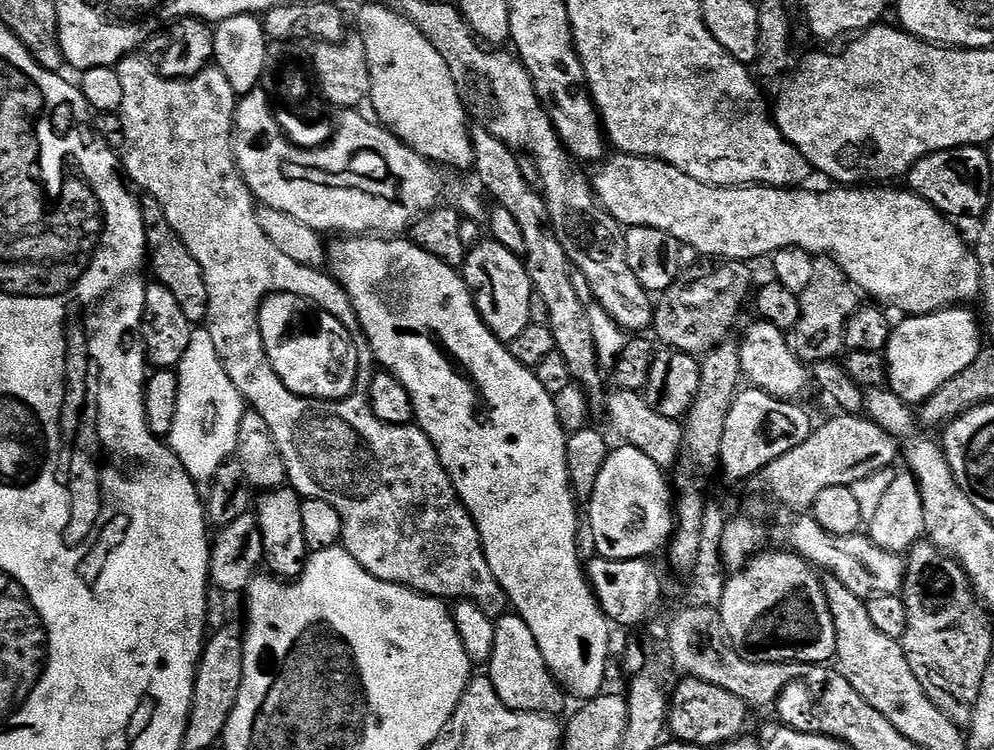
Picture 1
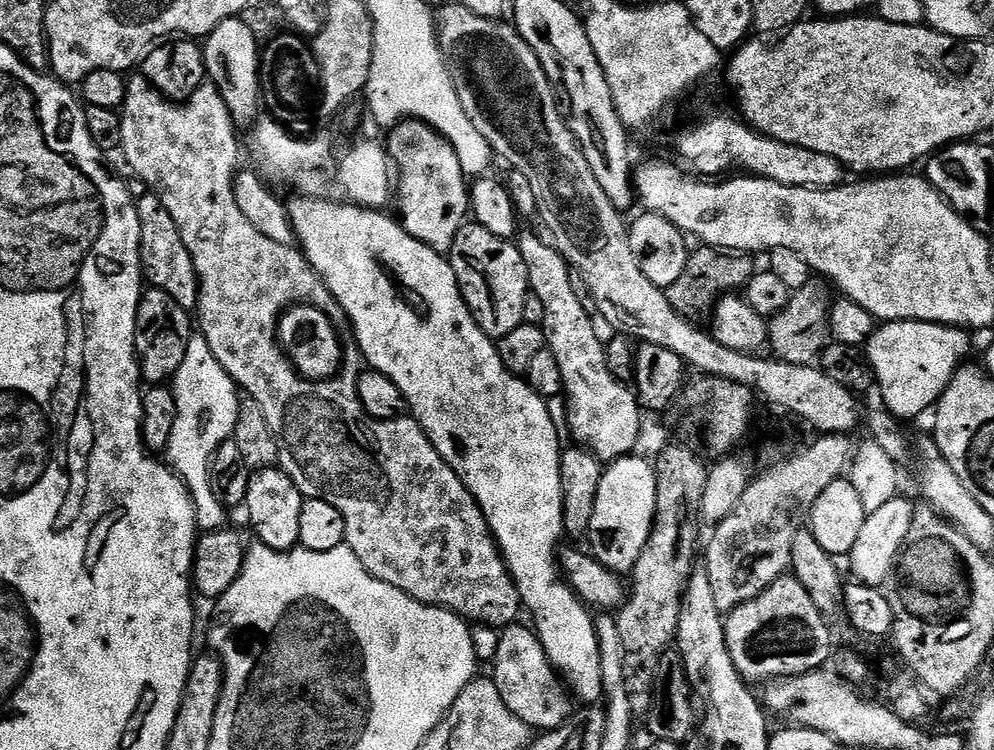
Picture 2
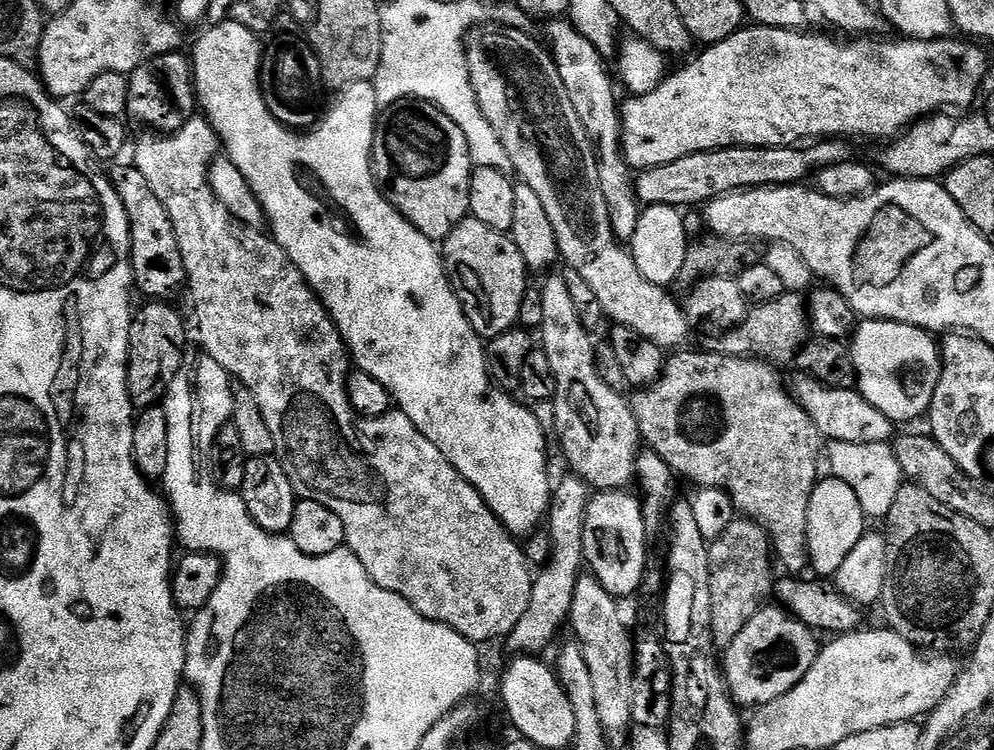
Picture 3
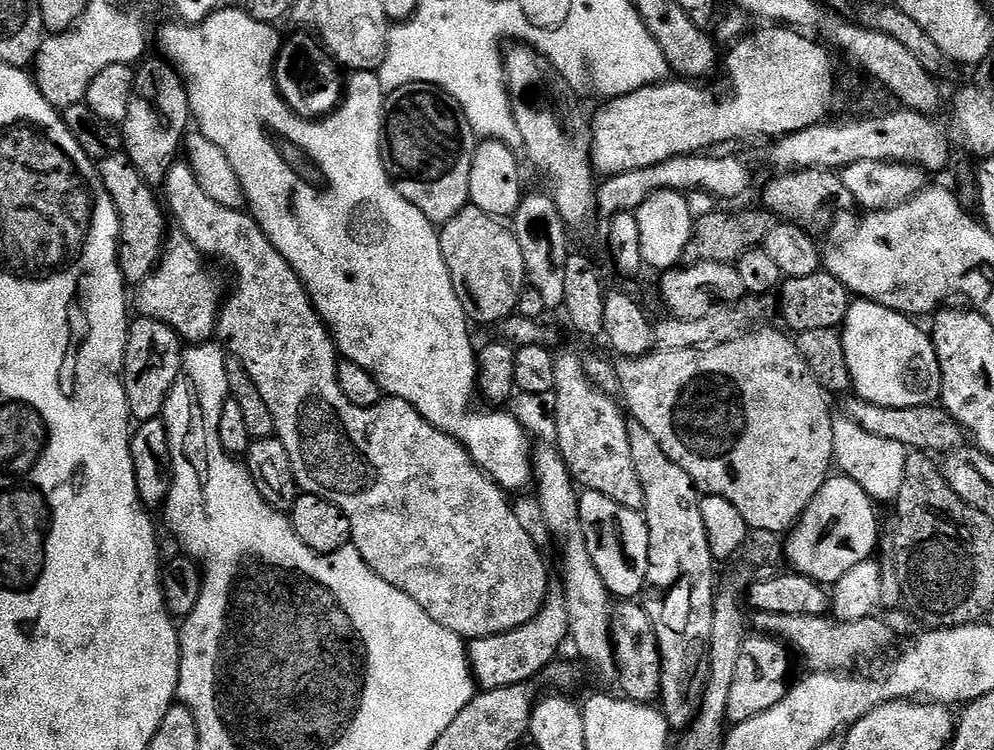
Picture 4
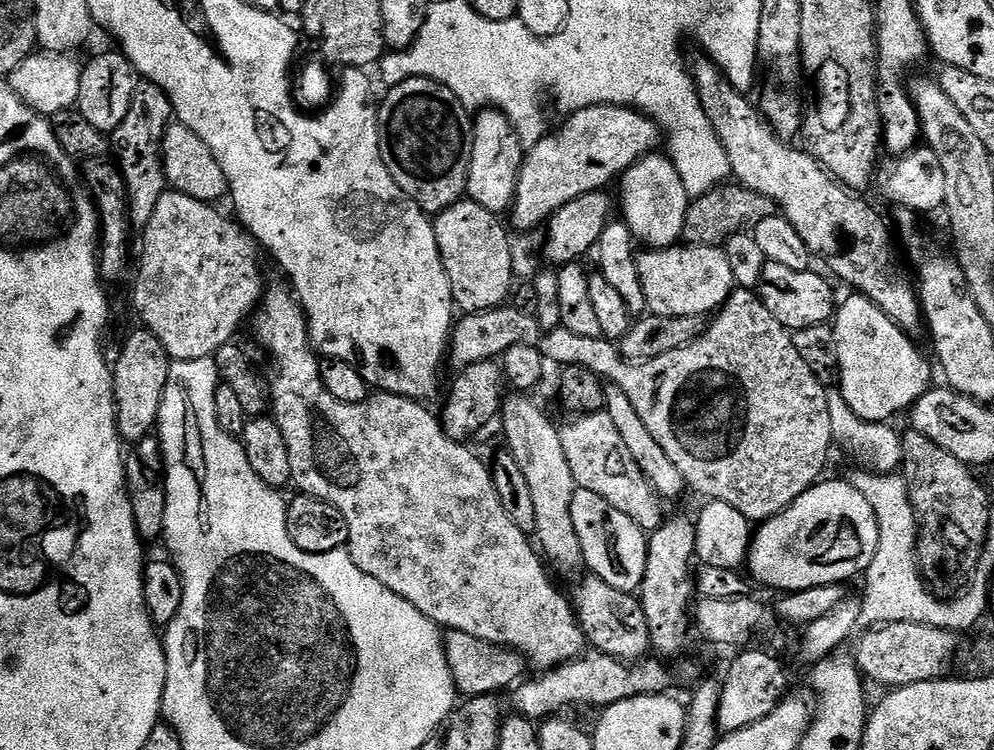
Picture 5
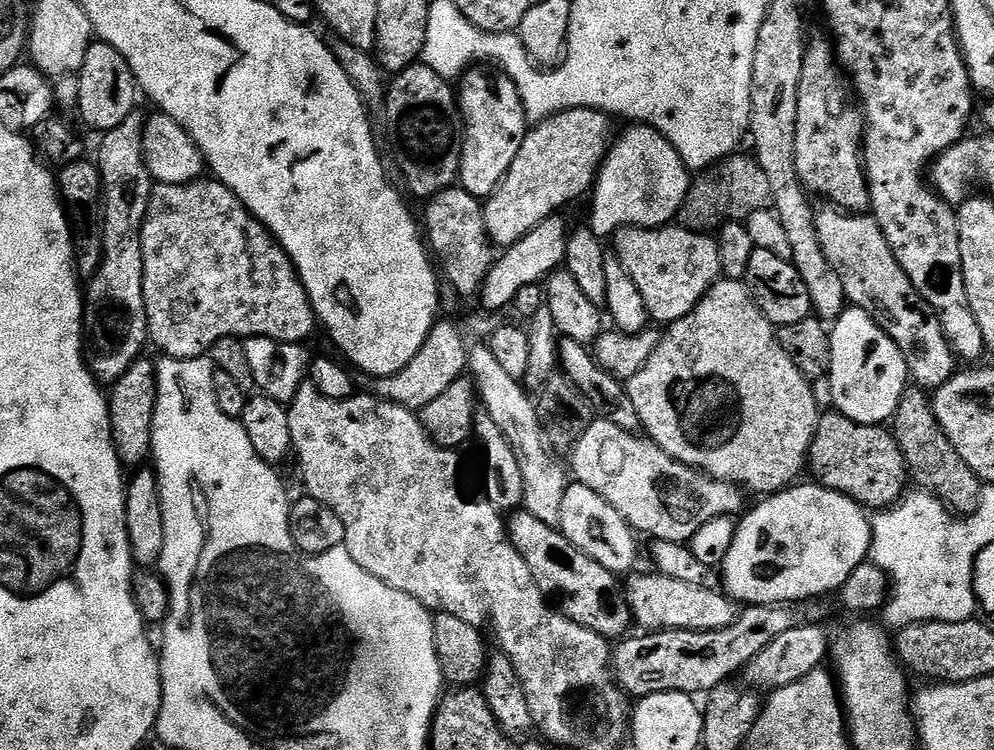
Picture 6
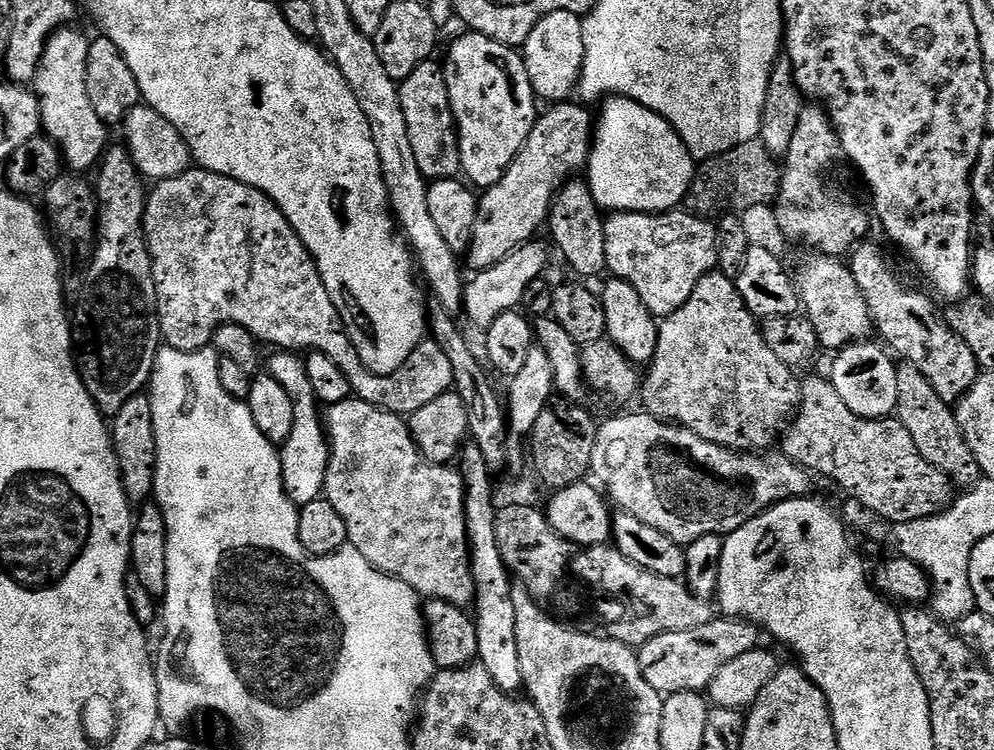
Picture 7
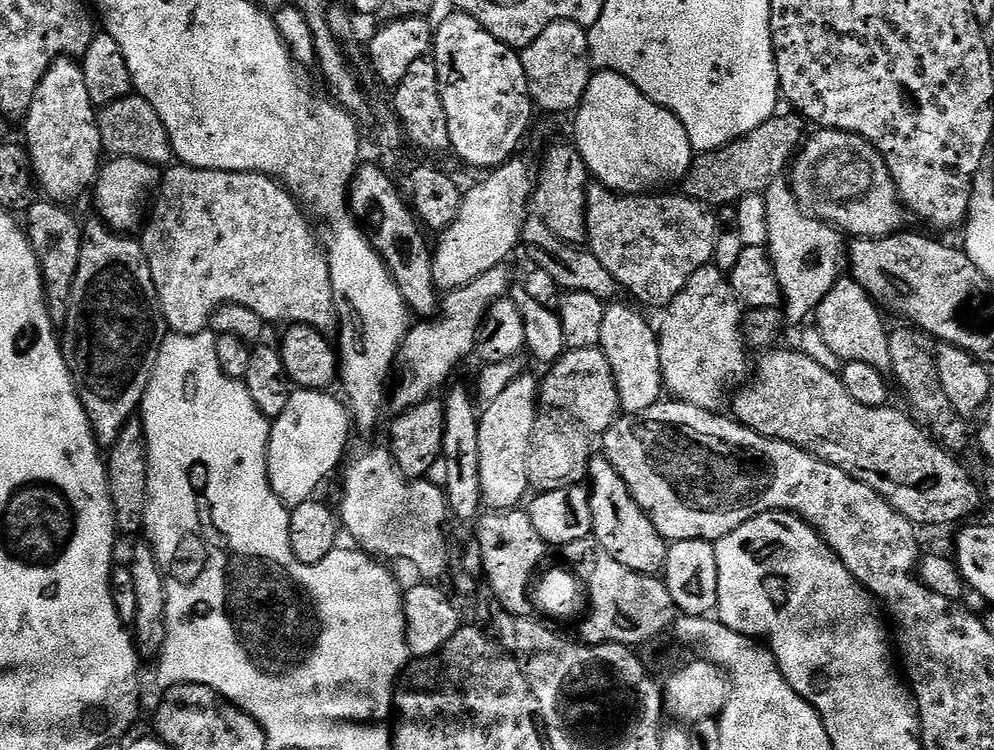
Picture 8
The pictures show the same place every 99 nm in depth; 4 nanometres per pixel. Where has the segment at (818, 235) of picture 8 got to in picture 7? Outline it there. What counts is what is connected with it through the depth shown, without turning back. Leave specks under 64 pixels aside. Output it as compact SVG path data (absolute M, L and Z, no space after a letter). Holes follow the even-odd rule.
M805 103L804 109L798 114L798 126L794 129L794 138L790 138L790 150L782 157L780 194L774 201L774 207L778 226L782 226L785 241L801 240L804 244L813 244L816 247L813 249L833 258L840 258L851 253L854 245L863 237L860 235L868 228L869 216L866 208L866 213L864 213L862 205L855 204L848 196L840 197L839 190L832 185L832 167L839 160L842 160L840 139L828 113L815 103Z

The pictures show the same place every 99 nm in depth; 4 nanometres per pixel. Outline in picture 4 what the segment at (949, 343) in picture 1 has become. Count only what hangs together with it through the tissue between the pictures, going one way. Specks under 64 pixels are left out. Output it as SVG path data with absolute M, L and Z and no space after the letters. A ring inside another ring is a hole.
M857 299L849 303L842 325L846 362L850 366L855 395L871 404L887 408L917 408L923 404L935 405L940 398L940 363L932 345L932 337L919 328L915 319L903 312L895 312L873 300Z

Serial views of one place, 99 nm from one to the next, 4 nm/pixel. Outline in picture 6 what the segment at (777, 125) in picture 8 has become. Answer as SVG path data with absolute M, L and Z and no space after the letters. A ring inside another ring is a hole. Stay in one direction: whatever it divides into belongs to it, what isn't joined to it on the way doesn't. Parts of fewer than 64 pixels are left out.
M730 155L712 167L705 168L689 183L688 193L680 207L679 227L712 234L724 224L735 220L747 221L750 214L772 204L766 170L762 170L760 163L751 155L740 155Z

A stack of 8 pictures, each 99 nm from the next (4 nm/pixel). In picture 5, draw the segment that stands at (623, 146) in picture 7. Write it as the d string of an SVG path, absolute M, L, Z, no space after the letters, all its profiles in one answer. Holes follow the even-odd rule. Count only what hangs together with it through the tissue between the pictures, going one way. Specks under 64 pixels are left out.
M649 154L627 168L619 177L620 200L618 196L618 212L623 223L627 224L632 235L641 245L648 248L673 247L684 235L684 223L690 197L686 186L682 186L682 178L664 154Z

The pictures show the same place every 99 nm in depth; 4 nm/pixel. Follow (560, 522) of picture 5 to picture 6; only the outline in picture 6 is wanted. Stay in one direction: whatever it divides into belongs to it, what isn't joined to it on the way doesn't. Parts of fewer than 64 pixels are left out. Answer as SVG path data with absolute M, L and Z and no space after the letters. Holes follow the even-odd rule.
M476 342L468 350L467 371L471 379L476 381L476 389L479 399L482 401L483 411L494 418L494 422L506 434L506 442L514 446L514 454L518 454L518 466L522 466L522 482L524 483L524 506L523 511L534 514L534 518L546 522L546 526L560 527L562 518L562 498L566 498L566 490L570 483L570 472L567 467L560 465L561 457L553 452L548 446L548 439L542 430L540 415L536 409L537 401L530 397L529 389L525 388L521 381L510 378L510 373L494 359L494 350L488 348L487 343Z

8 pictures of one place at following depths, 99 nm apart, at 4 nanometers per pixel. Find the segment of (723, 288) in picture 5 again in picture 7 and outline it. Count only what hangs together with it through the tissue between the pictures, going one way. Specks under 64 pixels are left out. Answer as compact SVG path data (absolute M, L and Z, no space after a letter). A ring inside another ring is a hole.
M614 212L604 221L604 234L607 271L615 279L630 282L630 286L638 290L638 298L642 298L646 310L650 310L650 314L657 318L674 314L674 310L686 306L686 298L694 294L694 286L698 286L704 275L717 267L715 223L711 219L697 216L695 212Z

